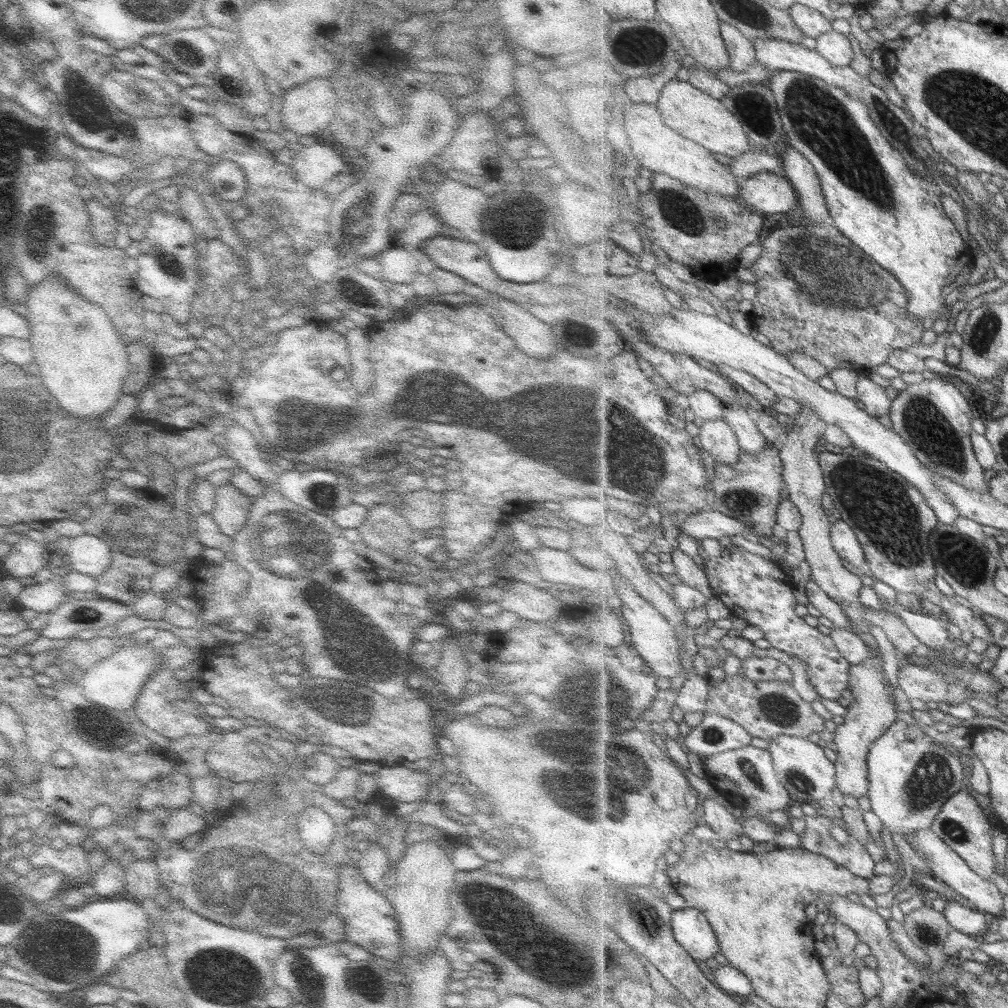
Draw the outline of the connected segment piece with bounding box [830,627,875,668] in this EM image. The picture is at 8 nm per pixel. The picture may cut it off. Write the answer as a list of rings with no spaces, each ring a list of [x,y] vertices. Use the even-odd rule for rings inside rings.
[[[836,627],[830,636],[834,639],[835,646],[839,648],[853,668],[865,664],[875,654],[868,642],[860,634]]]

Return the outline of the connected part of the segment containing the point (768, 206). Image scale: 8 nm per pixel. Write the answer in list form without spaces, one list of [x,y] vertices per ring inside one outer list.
[[[764,172],[742,181],[739,199],[766,215],[793,215],[800,205],[795,184],[783,173]]]

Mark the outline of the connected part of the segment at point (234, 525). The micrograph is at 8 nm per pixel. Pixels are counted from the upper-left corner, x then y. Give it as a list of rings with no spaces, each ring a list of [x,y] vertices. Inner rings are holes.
[[[227,481],[216,488],[215,502],[211,513],[216,524],[224,534],[234,538],[248,520],[254,499]]]

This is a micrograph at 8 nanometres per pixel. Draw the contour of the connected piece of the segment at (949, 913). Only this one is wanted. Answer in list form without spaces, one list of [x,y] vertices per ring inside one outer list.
[[[949,900],[945,914],[952,926],[964,934],[981,938],[984,933],[989,932],[990,916],[984,911],[974,910],[972,906]]]

